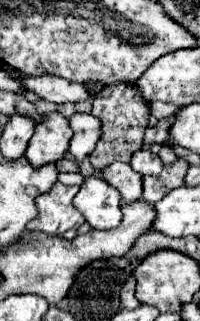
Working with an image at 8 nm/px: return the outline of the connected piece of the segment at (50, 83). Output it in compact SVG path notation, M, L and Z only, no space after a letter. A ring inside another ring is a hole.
M54 74L20 76L18 80L24 84L24 88L28 88L34 94L38 94L40 98L44 98L48 102L56 102L56 104L80 102L80 100L86 100L90 96L86 86L68 82L66 78L60 78L60 76L54 76Z

